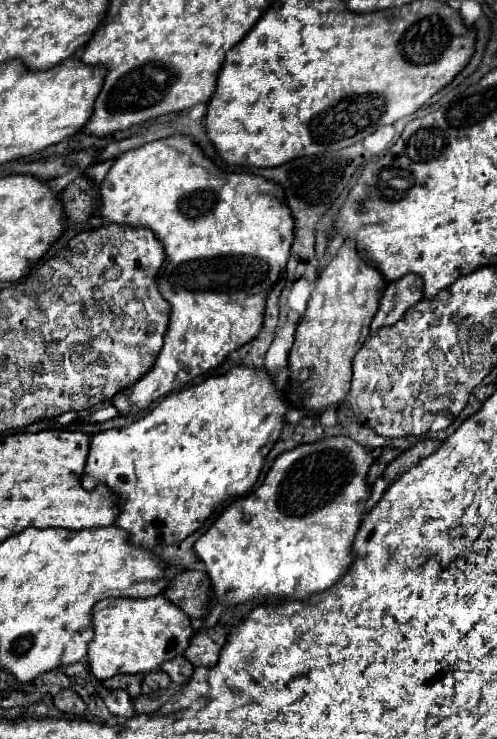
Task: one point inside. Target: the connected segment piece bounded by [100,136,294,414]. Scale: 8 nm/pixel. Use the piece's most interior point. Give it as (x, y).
(227, 235)

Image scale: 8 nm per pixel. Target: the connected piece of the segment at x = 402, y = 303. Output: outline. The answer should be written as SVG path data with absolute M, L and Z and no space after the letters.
M406 274L404 278L398 278L388 284L380 308L372 320L370 330L378 330L382 326L390 326L402 318L402 314L422 300L424 282L418 274Z

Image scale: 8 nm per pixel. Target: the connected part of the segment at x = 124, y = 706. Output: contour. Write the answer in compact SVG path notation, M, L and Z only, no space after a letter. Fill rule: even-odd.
M120 688L118 690L104 690L102 700L114 716L124 716L124 718L134 716L134 708L130 704L130 696L126 690L120 690Z

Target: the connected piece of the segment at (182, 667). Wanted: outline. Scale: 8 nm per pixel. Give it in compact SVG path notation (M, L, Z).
M178 656L174 660L168 660L162 664L162 670L172 678L174 684L182 686L186 684L186 680L190 678L190 674L194 672L194 666L184 658L184 656Z

